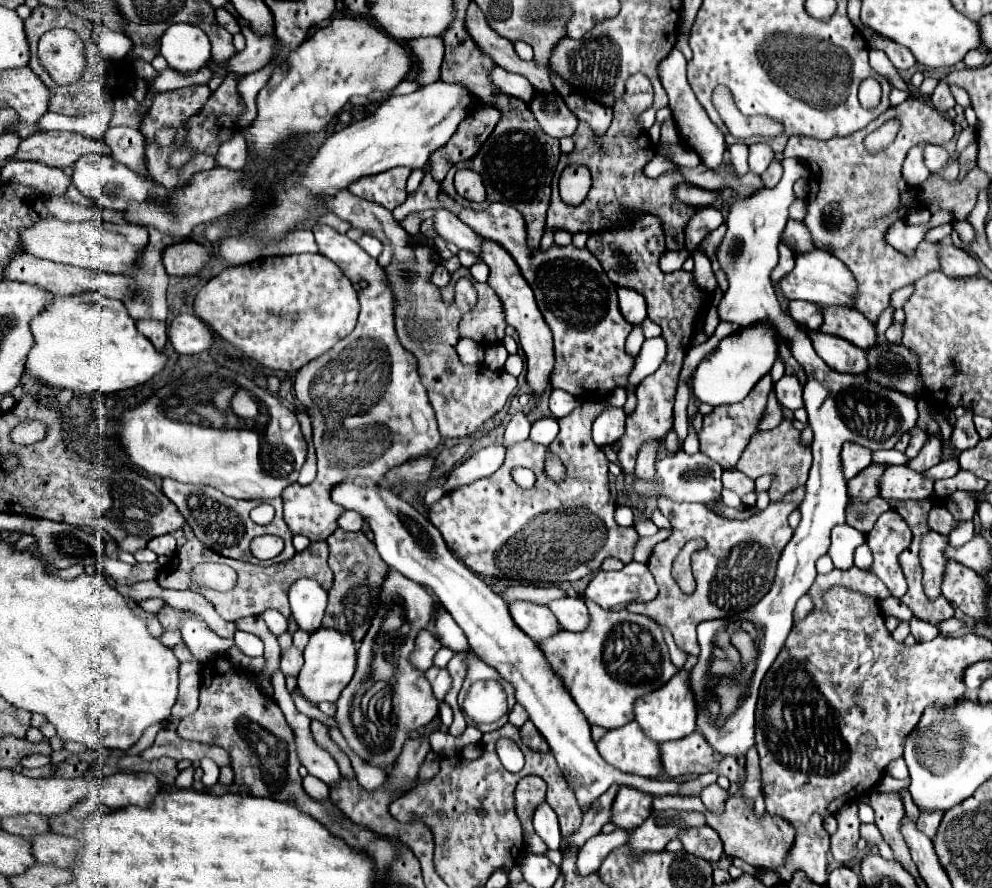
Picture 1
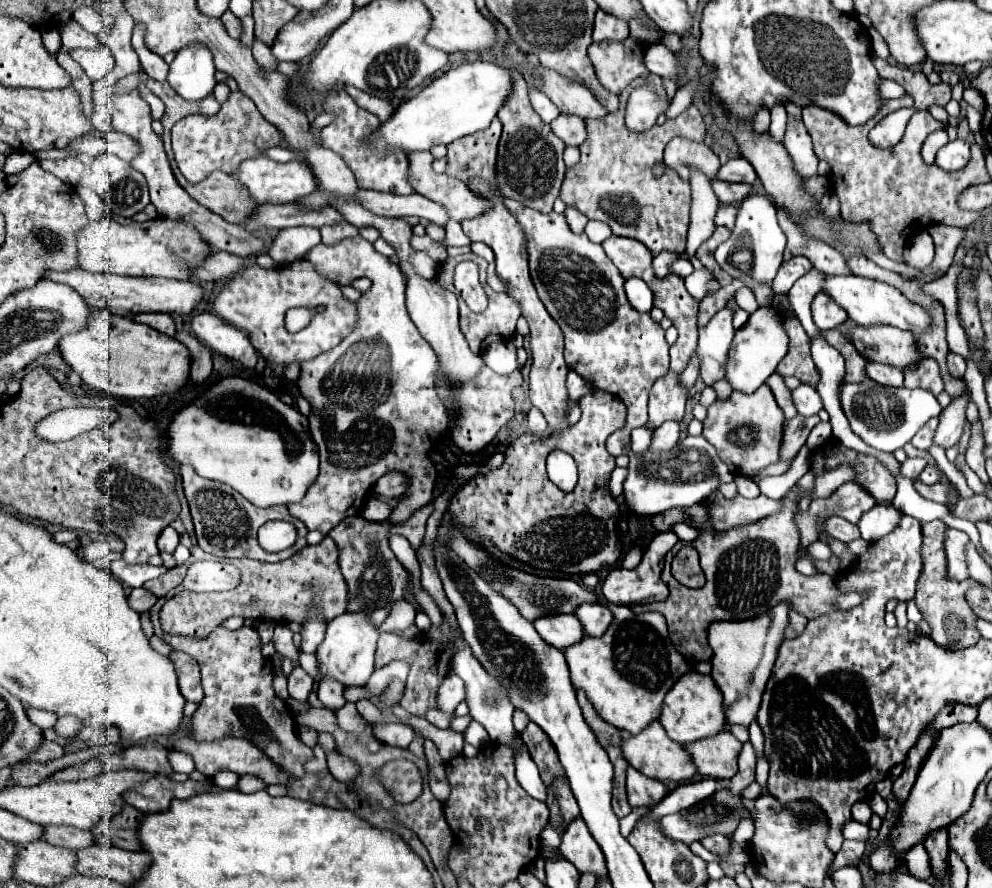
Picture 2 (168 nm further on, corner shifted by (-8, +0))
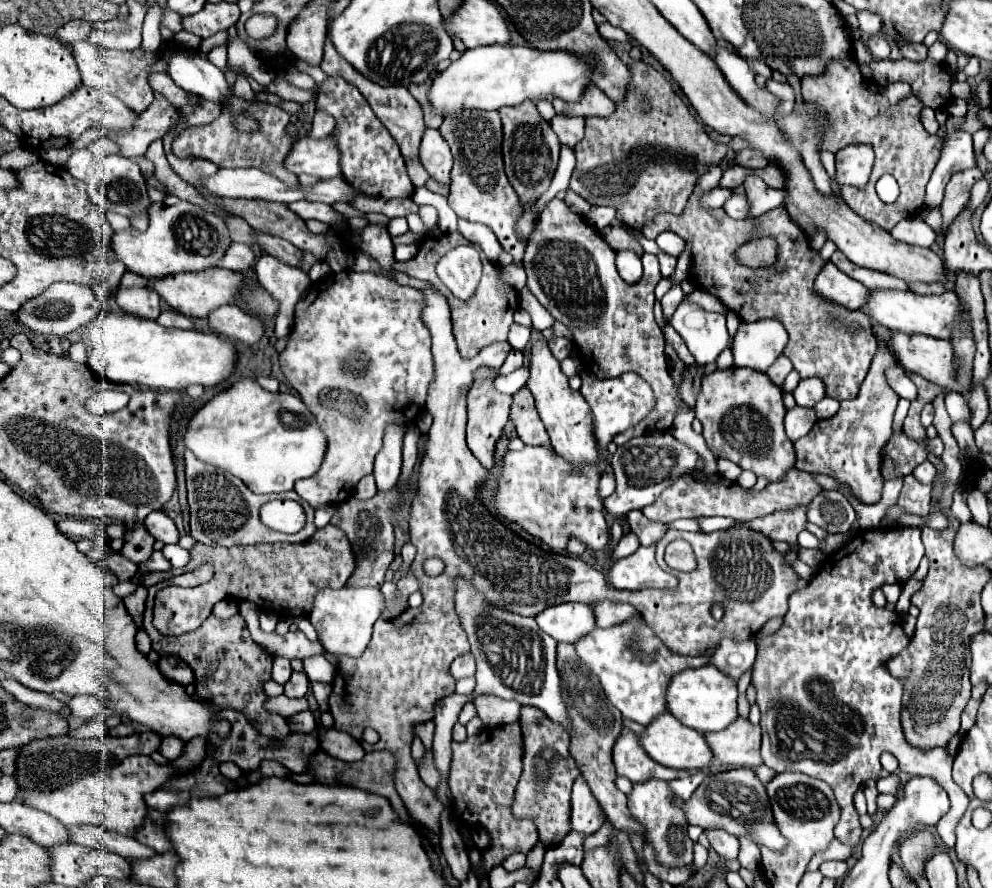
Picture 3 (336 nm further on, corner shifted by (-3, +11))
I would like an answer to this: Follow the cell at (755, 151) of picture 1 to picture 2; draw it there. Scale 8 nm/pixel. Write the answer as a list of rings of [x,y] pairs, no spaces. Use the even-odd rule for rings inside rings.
[[[776,103],[772,107],[772,123],[770,123],[770,133],[776,141],[784,139],[784,129],[786,129],[786,109],[784,105]]]

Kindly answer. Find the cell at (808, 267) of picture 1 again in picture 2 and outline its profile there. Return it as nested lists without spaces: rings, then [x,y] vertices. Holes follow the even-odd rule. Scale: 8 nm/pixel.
[[[828,275],[822,291],[828,291],[830,297],[836,299],[836,303],[840,303],[840,307],[846,309],[848,317],[856,325],[892,325],[898,329],[914,331],[914,333],[924,333],[932,327],[932,317],[928,315],[924,307],[906,299],[896,287],[880,283],[880,281],[872,281],[858,275],[848,275],[848,277]]]

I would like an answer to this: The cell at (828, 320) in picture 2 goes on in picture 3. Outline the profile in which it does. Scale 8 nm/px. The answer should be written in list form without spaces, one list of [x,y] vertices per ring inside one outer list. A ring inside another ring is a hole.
[[[827,262],[819,272],[819,276],[815,278],[813,290],[819,298],[843,306],[847,310],[861,310],[867,298],[867,288],[861,282],[843,274],[831,262]]]

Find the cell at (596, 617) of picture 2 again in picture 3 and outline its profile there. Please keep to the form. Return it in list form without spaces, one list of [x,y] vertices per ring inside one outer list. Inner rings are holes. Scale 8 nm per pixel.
[[[615,600],[595,602],[595,604],[591,604],[591,610],[595,614],[597,626],[601,626],[601,628],[625,622],[637,612],[631,604],[621,604],[621,602],[615,602]]]

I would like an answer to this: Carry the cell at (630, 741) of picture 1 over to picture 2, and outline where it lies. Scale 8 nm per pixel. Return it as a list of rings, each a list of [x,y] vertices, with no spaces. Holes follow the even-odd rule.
[[[652,721],[644,731],[640,731],[638,735],[632,735],[630,739],[622,741],[622,753],[624,753],[624,759],[638,771],[642,771],[644,775],[652,777],[652,779],[658,779],[658,781],[690,781],[698,769],[696,765],[692,763],[688,751],[684,745],[672,741],[664,727],[660,727],[658,721]]]

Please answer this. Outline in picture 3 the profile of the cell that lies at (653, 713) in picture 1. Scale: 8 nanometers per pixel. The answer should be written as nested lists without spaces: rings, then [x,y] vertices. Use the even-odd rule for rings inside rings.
[[[713,666],[689,668],[675,674],[667,686],[667,712],[697,732],[717,732],[737,718],[737,684]]]

